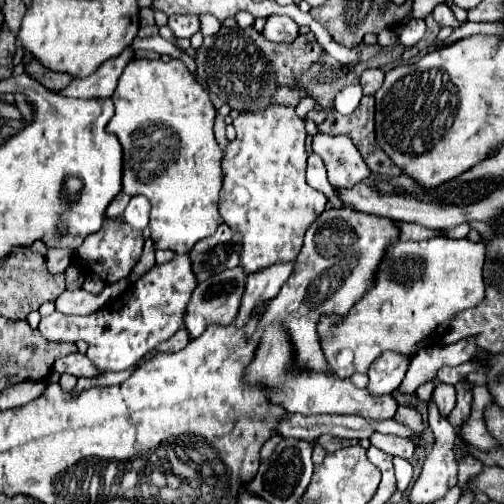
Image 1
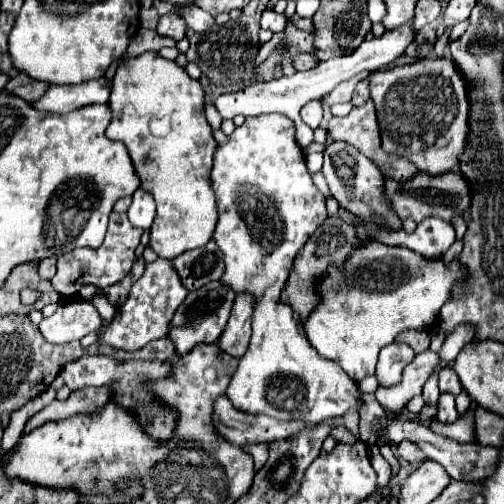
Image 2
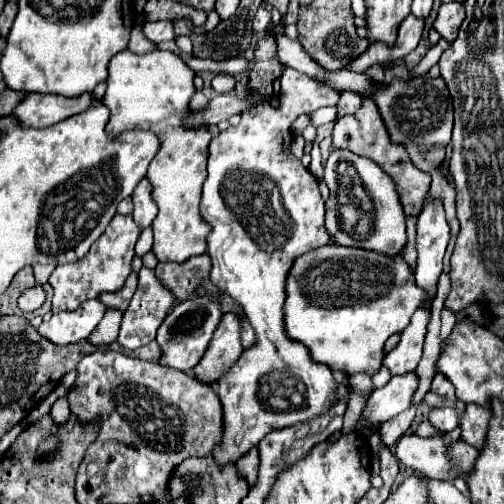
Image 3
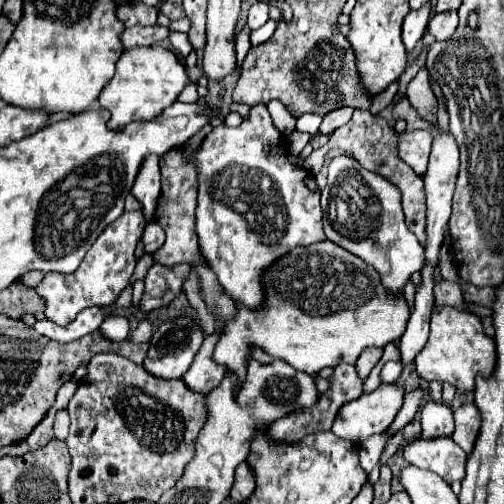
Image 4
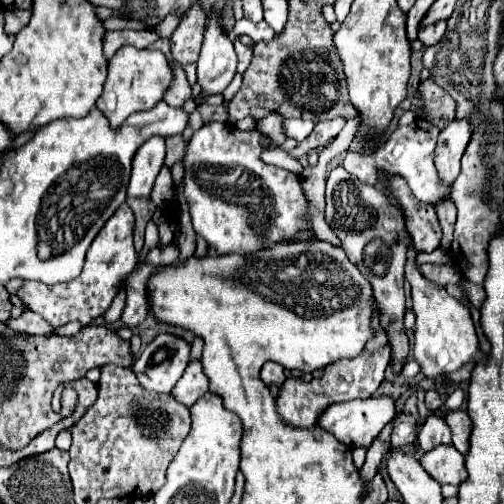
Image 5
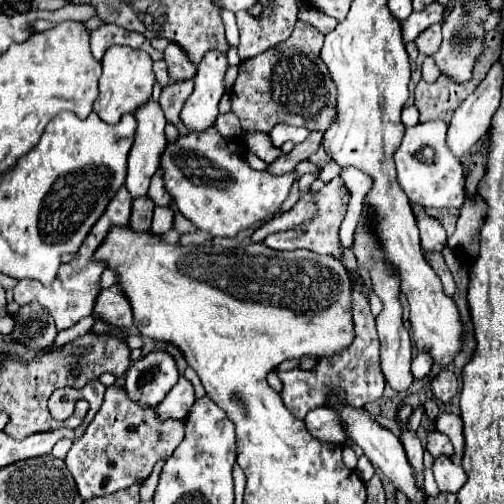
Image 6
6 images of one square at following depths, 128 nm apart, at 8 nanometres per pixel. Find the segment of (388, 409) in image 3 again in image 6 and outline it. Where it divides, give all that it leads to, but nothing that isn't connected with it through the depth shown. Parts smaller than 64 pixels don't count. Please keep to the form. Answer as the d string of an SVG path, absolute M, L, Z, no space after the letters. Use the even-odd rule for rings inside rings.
M322 406L322 408L308 412L304 422L306 422L308 432L322 442L332 442L332 444L340 444L340 446L352 444L350 436L346 434L346 430L342 426L340 414L336 414L336 410L330 406ZM362 455L358 459L356 472L364 482L368 482L374 476L375 468L370 460L365 455Z

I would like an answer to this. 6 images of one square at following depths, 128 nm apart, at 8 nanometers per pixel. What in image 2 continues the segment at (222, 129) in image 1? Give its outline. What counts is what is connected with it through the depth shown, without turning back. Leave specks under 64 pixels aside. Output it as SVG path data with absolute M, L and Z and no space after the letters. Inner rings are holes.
M206 102L206 120L208 120L208 124L210 124L214 130L220 130L222 118L220 118L220 114L216 112L216 108L214 108L212 102Z

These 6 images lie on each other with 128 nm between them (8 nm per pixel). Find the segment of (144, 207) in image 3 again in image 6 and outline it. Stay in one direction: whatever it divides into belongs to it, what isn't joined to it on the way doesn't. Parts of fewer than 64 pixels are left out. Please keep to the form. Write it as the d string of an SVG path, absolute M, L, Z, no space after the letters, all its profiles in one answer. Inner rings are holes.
M148 100L142 108L136 110L134 116L138 120L138 130L128 156L126 188L134 198L138 198L146 196L150 180L160 166L160 156L166 148L166 118L160 104L154 100Z

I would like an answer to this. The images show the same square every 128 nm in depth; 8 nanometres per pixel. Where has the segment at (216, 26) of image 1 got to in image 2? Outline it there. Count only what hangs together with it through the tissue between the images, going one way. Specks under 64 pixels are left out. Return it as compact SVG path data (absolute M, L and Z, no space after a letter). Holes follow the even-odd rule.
M196 6L194 8L186 8L186 12L182 14L182 18L186 20L186 24L194 32L204 32L204 30L208 30L208 28L214 26L214 18L208 12L204 12L204 10L196 8Z

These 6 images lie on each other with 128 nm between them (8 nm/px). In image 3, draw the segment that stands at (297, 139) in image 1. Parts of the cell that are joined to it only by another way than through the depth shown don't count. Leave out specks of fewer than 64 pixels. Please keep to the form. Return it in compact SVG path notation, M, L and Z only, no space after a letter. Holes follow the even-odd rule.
M284 66L279 92L280 108L260 104L252 110L246 110L238 126L230 126L228 130L212 138L208 158L208 178L202 190L200 214L204 216L206 222L212 224L212 232L208 236L208 254L212 258L210 280L220 292L234 298L242 306L250 326L256 332L256 342L250 348L246 348L242 356L236 360L236 364L218 380L218 396L224 408L224 438L214 452L218 464L226 464L230 460L236 462L252 446L256 446L268 432L314 420L316 416L328 412L328 408L338 400L336 394L338 384L332 376L332 370L326 364L316 364L308 348L292 340L284 332L284 300L286 300L284 288L296 256L302 256L304 252L328 244L328 232L324 228L326 206L324 200L320 198L318 180L290 152L290 144L294 138L292 122L304 112L314 112L316 108L322 106L336 106L340 100L340 92L312 80L290 66Z

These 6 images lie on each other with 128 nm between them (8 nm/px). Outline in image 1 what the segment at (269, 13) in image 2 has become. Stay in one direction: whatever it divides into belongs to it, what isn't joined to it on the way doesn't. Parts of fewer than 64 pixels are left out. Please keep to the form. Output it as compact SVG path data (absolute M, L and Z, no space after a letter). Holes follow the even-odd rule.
M270 16L262 34L266 40L278 42L278 44L292 44L296 40L296 36L300 34L300 28L288 16Z

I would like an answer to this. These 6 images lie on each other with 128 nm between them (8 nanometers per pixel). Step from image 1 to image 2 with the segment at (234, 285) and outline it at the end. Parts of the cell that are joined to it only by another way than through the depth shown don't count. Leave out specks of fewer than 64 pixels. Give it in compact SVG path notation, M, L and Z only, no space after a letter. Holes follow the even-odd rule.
M220 280L208 282L202 288L188 292L186 300L180 304L180 308L172 318L172 330L168 334L176 344L176 352L184 356L200 342L216 342L228 324L234 298L236 298L236 292L232 292L232 288L228 288L226 284L220 284Z

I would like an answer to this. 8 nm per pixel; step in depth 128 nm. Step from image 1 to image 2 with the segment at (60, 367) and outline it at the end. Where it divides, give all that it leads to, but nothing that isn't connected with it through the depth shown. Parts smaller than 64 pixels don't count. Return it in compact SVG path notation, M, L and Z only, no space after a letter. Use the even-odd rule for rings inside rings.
M82 356L80 360L72 360L72 364L66 364L60 372L60 376L64 378L66 386L70 390L80 390L86 386L112 386L112 396L128 410L134 410L140 416L140 422L146 426L146 430L156 436L156 438L172 438L172 430L174 430L174 420L176 420L176 412L172 412L170 408L162 406L142 384L142 380L152 380L152 378L162 378L170 374L170 364L168 362L146 362L146 360L128 360L128 362L118 362L112 356Z

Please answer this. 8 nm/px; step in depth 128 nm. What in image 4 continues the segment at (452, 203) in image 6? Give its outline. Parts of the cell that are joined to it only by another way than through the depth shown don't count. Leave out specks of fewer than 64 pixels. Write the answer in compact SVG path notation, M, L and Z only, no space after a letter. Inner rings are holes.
M426 130L404 132L398 136L398 154L408 166L414 168L416 174L426 172L430 146L432 146L432 136Z

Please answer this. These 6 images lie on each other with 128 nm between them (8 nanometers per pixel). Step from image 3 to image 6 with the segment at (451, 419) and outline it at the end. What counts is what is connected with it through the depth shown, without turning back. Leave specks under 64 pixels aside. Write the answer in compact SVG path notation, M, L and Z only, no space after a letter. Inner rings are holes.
M432 430L432 432L428 432L428 438L426 438L426 450L434 456L434 458L438 458L440 454L446 454L446 456L452 456L452 442L448 440L448 436L444 436L442 432L438 432L438 430Z

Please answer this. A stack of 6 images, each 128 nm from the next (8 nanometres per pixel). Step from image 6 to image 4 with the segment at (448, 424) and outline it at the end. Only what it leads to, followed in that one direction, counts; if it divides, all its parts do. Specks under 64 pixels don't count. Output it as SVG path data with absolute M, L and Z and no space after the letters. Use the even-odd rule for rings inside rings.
M462 404L454 412L454 422L456 422L456 432L452 434L452 438L466 454L470 454L482 424L480 410L476 408L476 404Z

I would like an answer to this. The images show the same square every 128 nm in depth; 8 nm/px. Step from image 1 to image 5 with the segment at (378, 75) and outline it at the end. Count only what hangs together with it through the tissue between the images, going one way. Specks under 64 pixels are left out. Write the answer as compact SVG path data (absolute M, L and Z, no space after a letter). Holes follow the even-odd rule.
M340 116L336 120L324 120L324 122L316 124L314 130L312 130L312 134L306 140L302 140L290 154L294 158L300 158L302 154L308 154L312 148L328 144L330 140L334 140L338 136L338 132L344 128L344 124L346 124L346 120L340 118Z

